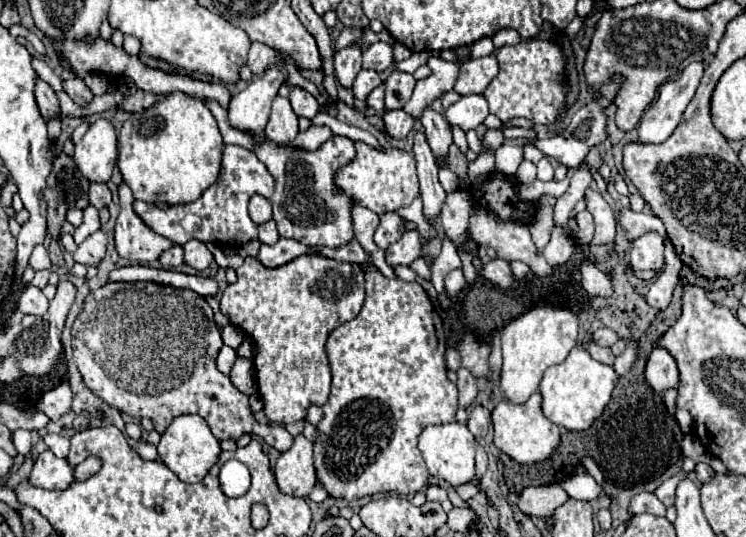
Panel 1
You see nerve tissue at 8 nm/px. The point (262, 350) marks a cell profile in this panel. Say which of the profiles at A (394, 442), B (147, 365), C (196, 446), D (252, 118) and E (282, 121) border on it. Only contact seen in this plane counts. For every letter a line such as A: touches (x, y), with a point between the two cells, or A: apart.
A: touches (335, 328)
B: touches (276, 425)
C: apart
D: apart
E: apart

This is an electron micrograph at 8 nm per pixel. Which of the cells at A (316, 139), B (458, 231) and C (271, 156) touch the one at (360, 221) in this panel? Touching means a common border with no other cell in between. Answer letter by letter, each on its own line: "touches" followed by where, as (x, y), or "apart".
A: apart
B: apart
C: touches (351, 219)

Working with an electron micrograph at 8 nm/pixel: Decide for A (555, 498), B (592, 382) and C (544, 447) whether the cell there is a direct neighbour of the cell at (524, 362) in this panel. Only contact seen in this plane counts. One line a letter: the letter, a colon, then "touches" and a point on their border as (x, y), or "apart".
A: apart
B: touches (556, 364)
C: touches (515, 402)

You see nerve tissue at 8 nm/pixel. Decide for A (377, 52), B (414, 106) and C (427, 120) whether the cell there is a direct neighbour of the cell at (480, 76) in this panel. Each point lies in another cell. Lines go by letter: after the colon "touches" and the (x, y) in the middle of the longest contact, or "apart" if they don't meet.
A: apart
B: touches (459, 72)
C: apart

